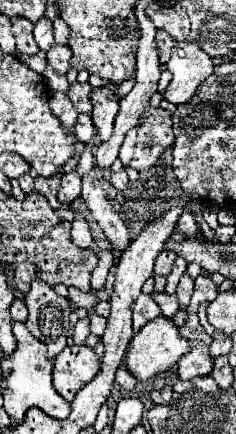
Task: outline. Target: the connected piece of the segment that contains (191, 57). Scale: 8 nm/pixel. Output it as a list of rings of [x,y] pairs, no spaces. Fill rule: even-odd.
[[[184,41],[174,45],[166,69],[172,73],[172,81],[164,91],[164,99],[180,105],[194,97],[200,83],[212,75],[214,65],[212,59],[196,43]]]

